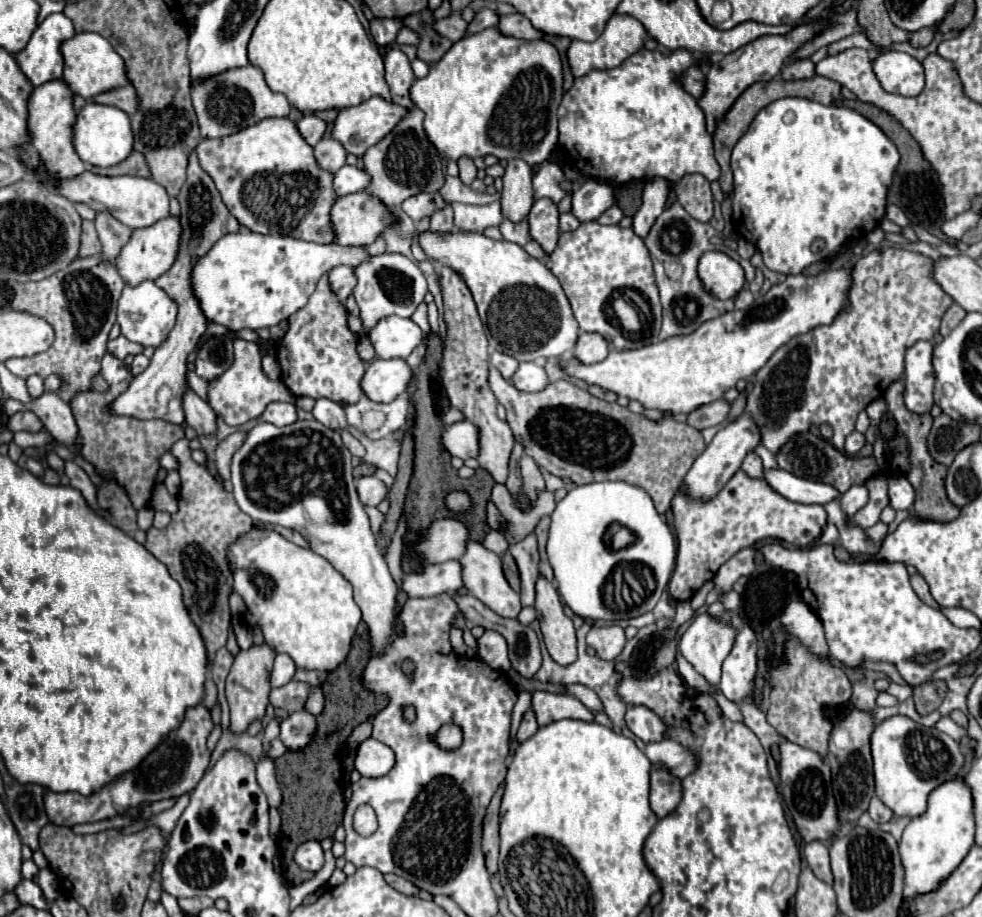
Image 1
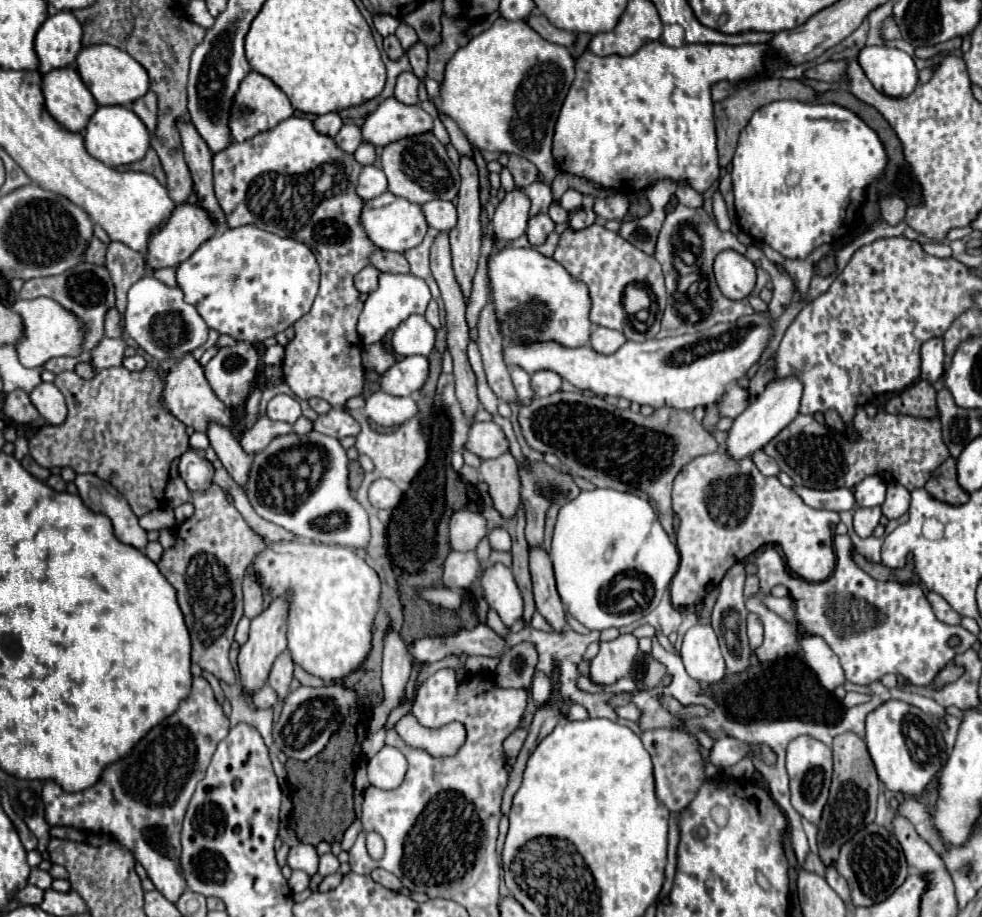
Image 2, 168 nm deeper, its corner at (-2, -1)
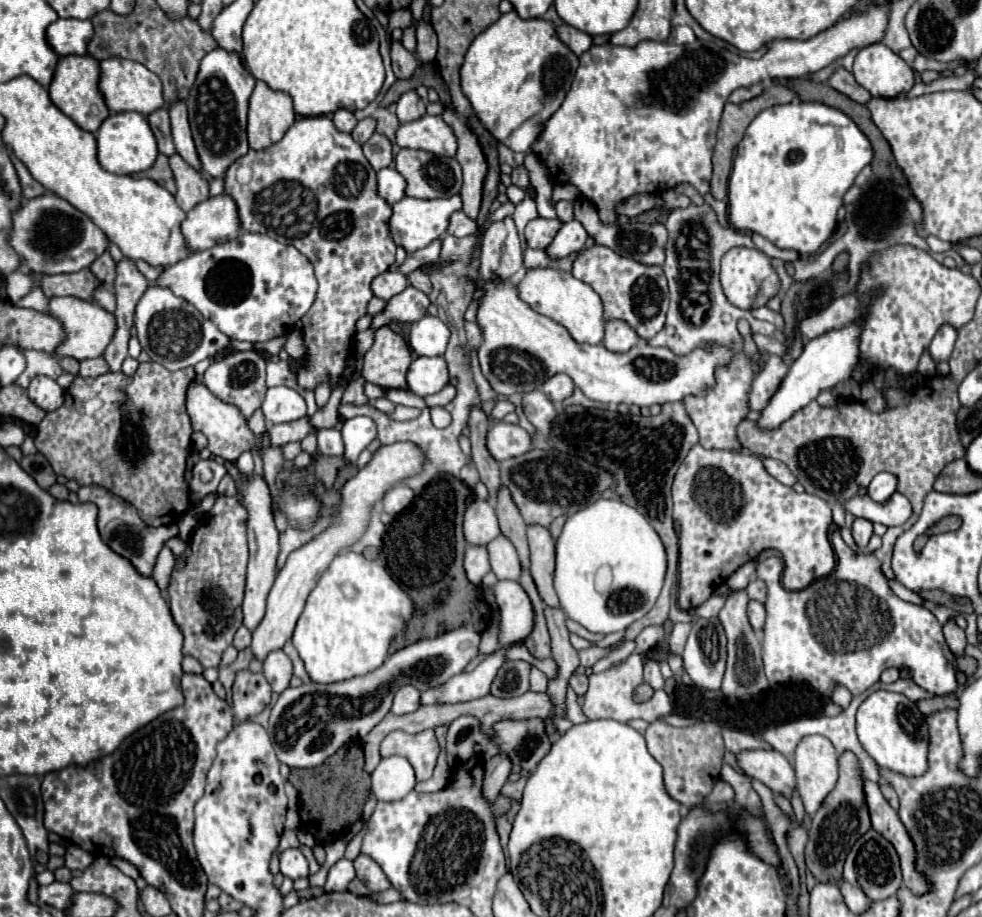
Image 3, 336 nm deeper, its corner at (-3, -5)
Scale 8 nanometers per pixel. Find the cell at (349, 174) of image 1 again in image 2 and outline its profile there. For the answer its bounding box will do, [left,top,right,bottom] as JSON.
[359,165,387,199]

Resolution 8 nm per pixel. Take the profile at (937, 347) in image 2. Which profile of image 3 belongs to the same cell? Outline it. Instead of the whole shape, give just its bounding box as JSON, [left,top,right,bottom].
[928,325,956,363]

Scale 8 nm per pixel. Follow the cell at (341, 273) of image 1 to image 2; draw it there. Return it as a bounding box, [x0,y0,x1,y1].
[355,265,381,293]

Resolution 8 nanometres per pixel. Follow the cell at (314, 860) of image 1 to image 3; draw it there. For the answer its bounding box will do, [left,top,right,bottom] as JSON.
[280,849,310,879]

